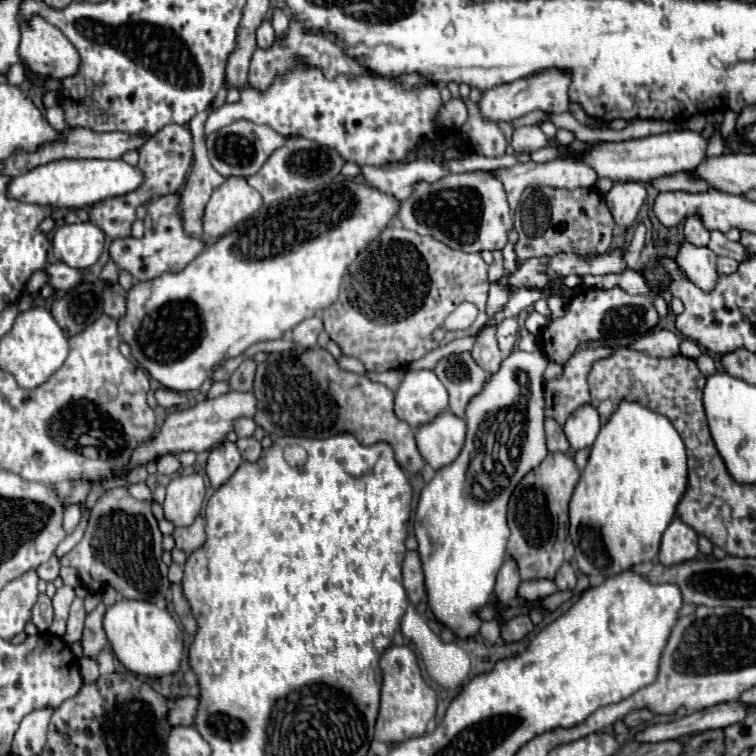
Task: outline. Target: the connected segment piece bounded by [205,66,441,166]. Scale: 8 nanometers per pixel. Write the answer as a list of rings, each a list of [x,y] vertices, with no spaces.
[[[299,66],[295,72],[277,78],[263,94],[249,86],[241,88],[239,102],[223,104],[209,112],[205,134],[211,134],[239,118],[247,118],[255,124],[267,124],[283,136],[303,136],[335,148],[347,162],[355,162],[359,166],[385,164],[403,160],[419,142],[437,140],[441,136],[435,126],[439,106],[441,96],[435,86],[403,90],[391,78],[383,76],[359,76],[351,82],[347,76],[325,80],[317,68]]]

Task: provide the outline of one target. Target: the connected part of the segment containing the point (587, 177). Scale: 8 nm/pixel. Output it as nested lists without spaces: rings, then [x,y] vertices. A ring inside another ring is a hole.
[[[567,156],[567,158],[557,158],[553,162],[547,162],[547,164],[535,164],[535,162],[525,162],[525,164],[515,164],[511,168],[499,168],[497,170],[497,176],[503,180],[503,186],[505,186],[505,192],[507,192],[507,200],[511,204],[511,214],[515,212],[517,204],[519,204],[519,198],[523,194],[523,190],[531,184],[545,184],[545,186],[553,186],[553,188],[591,188],[595,186],[597,182],[597,172],[585,164],[583,160],[579,158],[573,158],[573,156]]]

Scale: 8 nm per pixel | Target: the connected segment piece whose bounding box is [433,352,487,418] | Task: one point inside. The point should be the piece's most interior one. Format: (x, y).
(462, 376)

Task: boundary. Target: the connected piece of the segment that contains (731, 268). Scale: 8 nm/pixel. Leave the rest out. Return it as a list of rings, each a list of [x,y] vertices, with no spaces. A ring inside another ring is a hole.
[[[717,256],[717,270],[721,272],[721,274],[731,274],[731,272],[735,272],[735,268],[737,268],[737,260],[733,260],[733,258],[727,258],[727,256]]]

